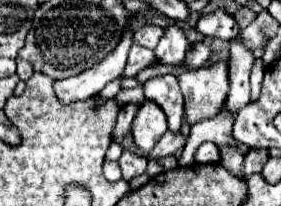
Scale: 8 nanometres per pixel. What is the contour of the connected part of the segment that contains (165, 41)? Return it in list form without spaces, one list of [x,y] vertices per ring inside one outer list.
[[[171,22],[163,28],[163,36],[155,48],[157,60],[163,64],[179,64],[185,58],[189,40],[185,34],[185,28],[177,22]]]

